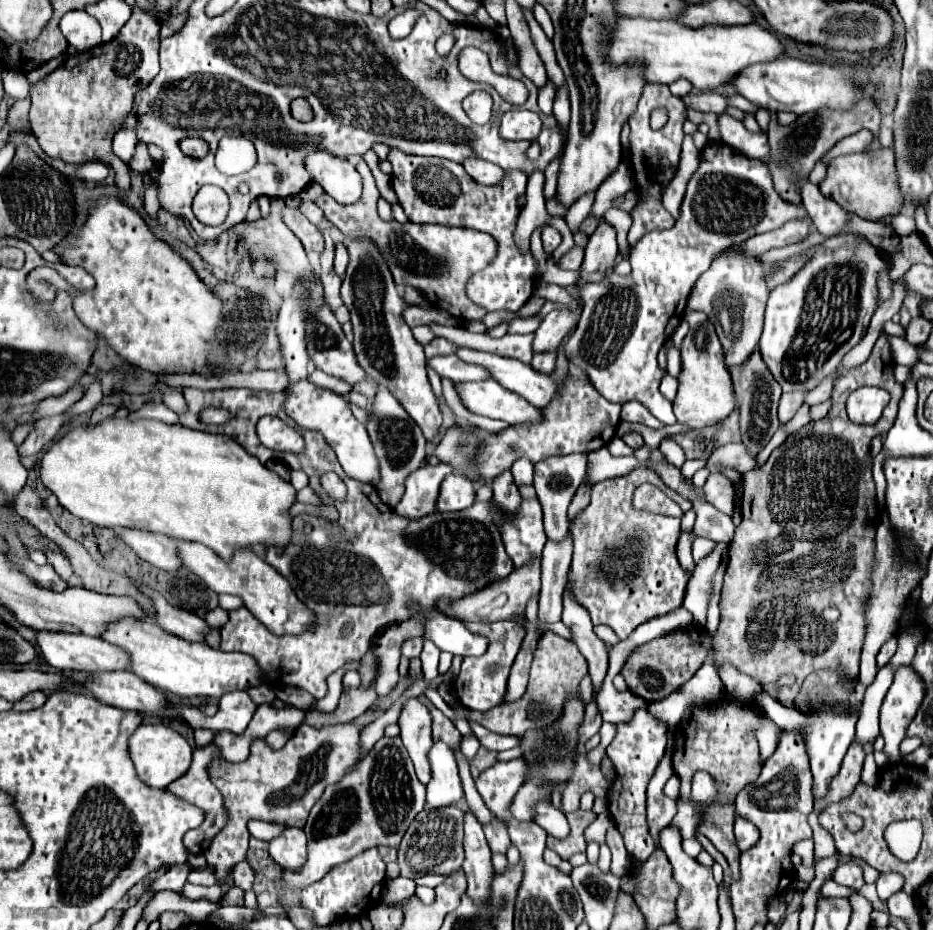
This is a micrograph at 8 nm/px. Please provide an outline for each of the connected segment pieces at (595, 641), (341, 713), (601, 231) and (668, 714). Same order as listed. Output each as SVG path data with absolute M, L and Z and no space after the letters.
M568 592L564 594L562 622L570 628L574 644L588 660L594 692L600 692L608 672L608 646L600 638L596 638L588 612L584 612L584 608L580 608L580 604L576 604L572 596L568 596Z
M374 684L372 686L358 686L357 688L344 688L340 697L340 704L332 714L322 714L322 712L306 712L306 722L308 726L320 728L328 724L340 724L340 722L350 722L352 718L364 714L374 700L378 698Z
M602 220L586 246L580 278L590 282L600 282L604 278L604 272L612 268L616 254L618 254L616 230L612 224Z
M710 650L702 668L686 684L682 684L678 690L674 690L670 696L662 700L650 702L648 710L658 720L664 720L668 728L674 728L676 724L680 724L688 708L700 704L714 704L718 702L720 694L722 694L722 680L714 664L714 650Z

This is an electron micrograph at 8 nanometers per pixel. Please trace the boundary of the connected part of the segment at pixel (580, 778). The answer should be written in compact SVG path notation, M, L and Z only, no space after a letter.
M586 752L580 754L580 760L576 760L576 768L574 774L570 778L570 782L564 788L564 796L562 796L562 808L568 810L576 810L578 808L578 800L582 796L582 792L586 790L598 790L596 794L604 796L606 790L606 778L600 772L600 766L594 766L588 762Z

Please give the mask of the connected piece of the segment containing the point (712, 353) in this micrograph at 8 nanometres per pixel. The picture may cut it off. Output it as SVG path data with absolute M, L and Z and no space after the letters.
M704 312L686 316L690 332L682 340L682 372L678 376L678 394L674 398L674 414L680 424L688 428L706 428L724 420L734 408L734 388L728 370L724 368L724 354L714 332L714 324Z

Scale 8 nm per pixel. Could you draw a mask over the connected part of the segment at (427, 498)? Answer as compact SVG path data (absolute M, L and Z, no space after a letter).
M424 464L418 470L410 472L406 478L404 498L394 510L408 518L420 518L426 516L428 512L434 512L440 482L450 472L452 468L448 468L448 464L436 464L436 466Z

